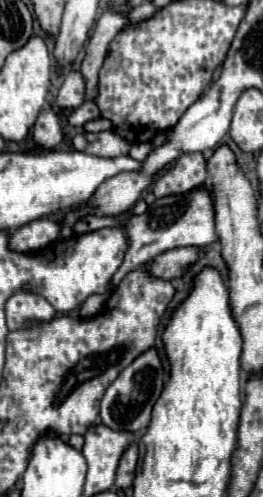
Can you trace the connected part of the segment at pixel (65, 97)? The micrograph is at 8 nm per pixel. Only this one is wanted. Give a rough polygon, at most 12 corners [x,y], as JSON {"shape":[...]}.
{"shape":[[71,71],[59,89],[57,105],[77,109],[83,103],[85,83]]}

